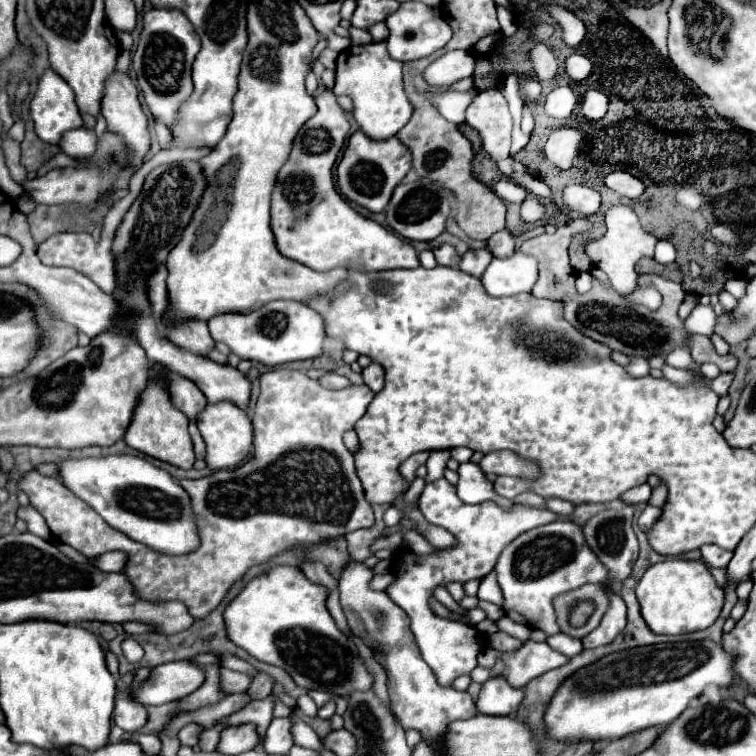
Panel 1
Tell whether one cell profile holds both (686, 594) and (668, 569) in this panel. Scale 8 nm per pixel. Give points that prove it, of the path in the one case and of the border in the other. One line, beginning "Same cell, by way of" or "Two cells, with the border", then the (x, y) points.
Same cell, by way of (669, 581)

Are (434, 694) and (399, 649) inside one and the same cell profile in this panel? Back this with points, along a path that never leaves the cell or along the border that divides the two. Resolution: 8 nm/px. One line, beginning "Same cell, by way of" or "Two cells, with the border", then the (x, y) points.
Same cell, by way of (416, 698)

